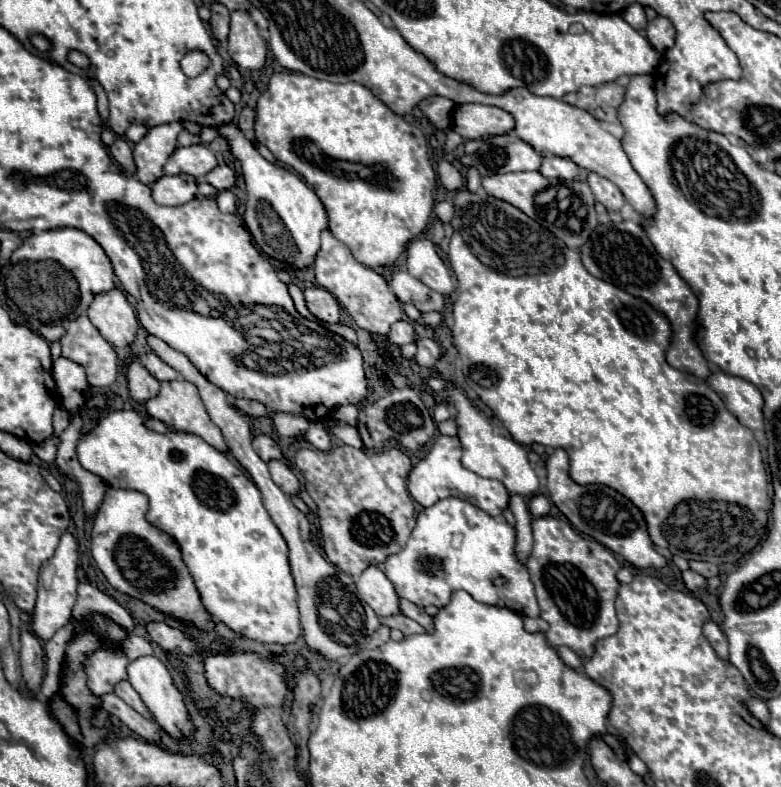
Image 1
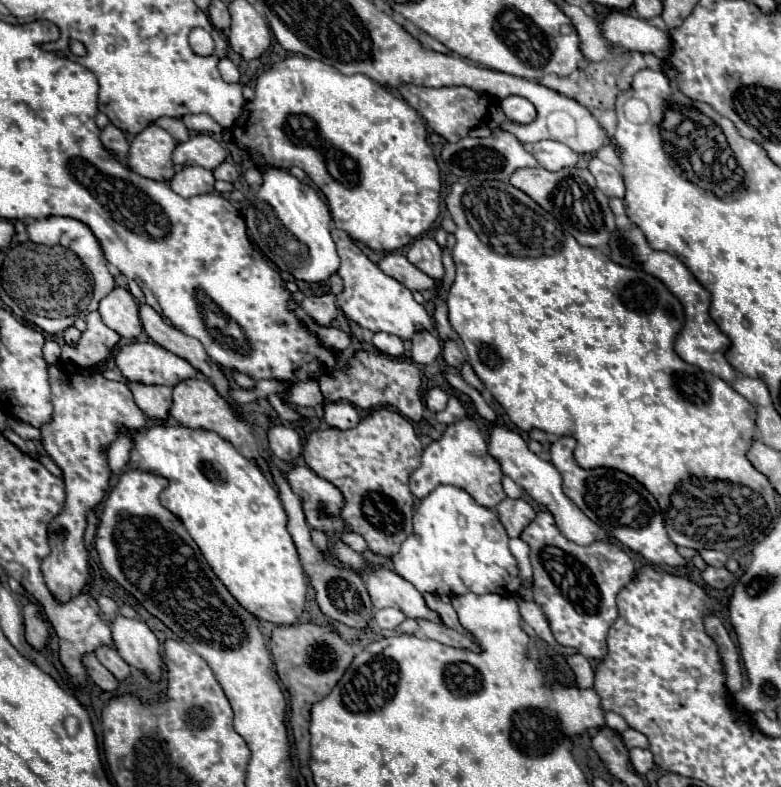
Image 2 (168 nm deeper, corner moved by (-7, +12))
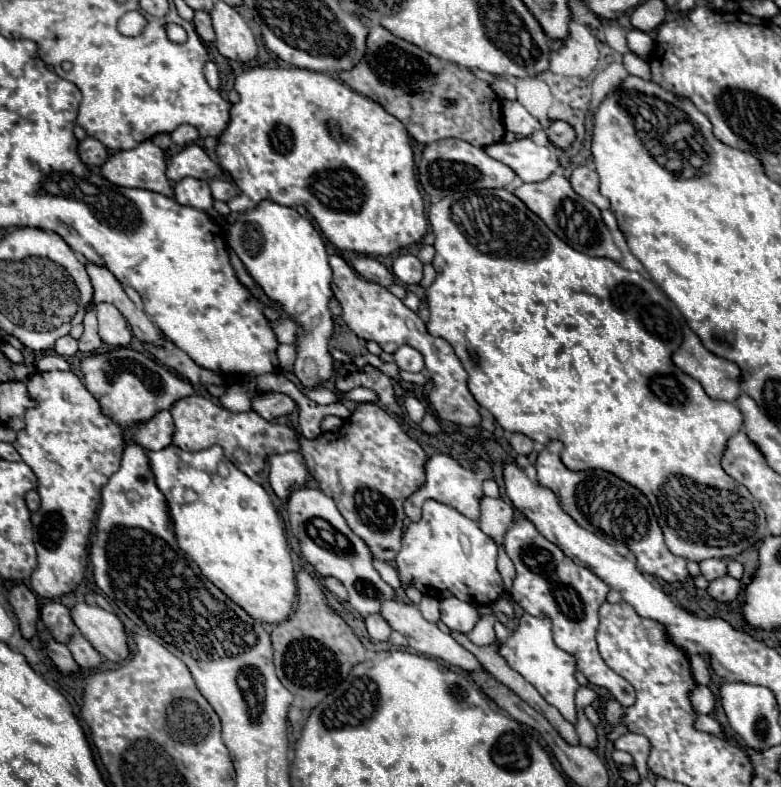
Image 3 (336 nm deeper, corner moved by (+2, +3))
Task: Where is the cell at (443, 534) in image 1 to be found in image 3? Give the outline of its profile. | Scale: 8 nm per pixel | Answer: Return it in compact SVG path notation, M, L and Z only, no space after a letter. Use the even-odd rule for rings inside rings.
M429 499L423 505L423 517L411 523L397 553L397 569L403 587L417 587L423 595L455 595L475 607L495 603L503 593L503 579L497 571L497 543L485 535L477 521L467 519L449 505Z

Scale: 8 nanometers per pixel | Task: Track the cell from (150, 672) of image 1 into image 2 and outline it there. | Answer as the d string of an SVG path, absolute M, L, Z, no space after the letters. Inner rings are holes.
M118 616L112 624L112 638L116 652L134 668L140 668L148 680L158 682L164 672L160 656L160 642L154 632L140 620Z

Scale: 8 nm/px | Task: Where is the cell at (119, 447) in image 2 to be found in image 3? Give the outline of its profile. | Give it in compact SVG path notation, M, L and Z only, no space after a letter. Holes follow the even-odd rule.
M161 411L149 423L129 429L127 437L135 439L147 451L159 451L159 449L169 447L173 443L173 431L175 431L175 427L173 427L171 413Z

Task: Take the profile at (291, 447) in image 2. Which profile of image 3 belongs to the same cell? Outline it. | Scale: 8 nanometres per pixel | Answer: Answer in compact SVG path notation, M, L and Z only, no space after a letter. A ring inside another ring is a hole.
M285 453L285 455L273 455L269 459L271 465L271 473L269 473L269 481L271 487L275 491L275 495L283 501L287 501L287 497L305 487L307 479L309 479L309 471L305 467L303 455L301 453Z

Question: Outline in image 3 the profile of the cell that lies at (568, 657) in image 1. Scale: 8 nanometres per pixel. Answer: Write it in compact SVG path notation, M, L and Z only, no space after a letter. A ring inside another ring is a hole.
M581 687L581 689L577 691L577 697L575 697L577 709L579 709L579 707L585 707L585 705L591 705L595 699L597 699L597 693L595 693L595 691L591 691L589 687Z

